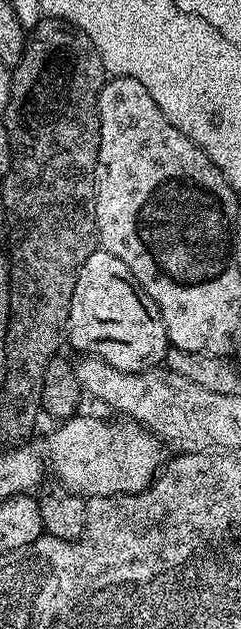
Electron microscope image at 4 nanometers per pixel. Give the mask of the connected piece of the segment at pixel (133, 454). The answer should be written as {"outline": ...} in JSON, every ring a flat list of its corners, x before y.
{"outline":[[83,414,62,420,43,447,51,458,52,469,59,474,58,482,74,495,87,499,98,495,132,495,149,487,165,463,163,440,134,421,110,423]]}

